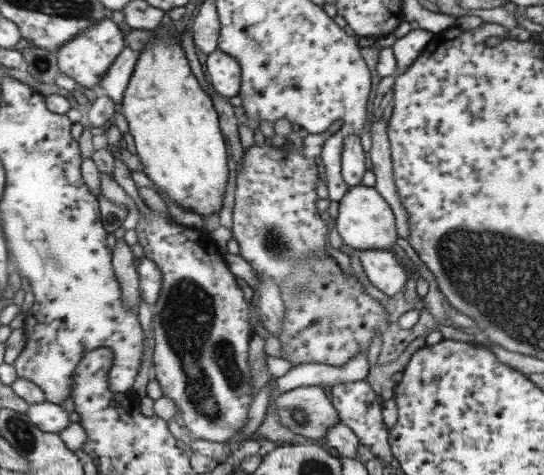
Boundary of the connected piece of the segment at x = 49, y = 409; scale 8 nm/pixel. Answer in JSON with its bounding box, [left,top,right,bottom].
[26,400,72,433]

